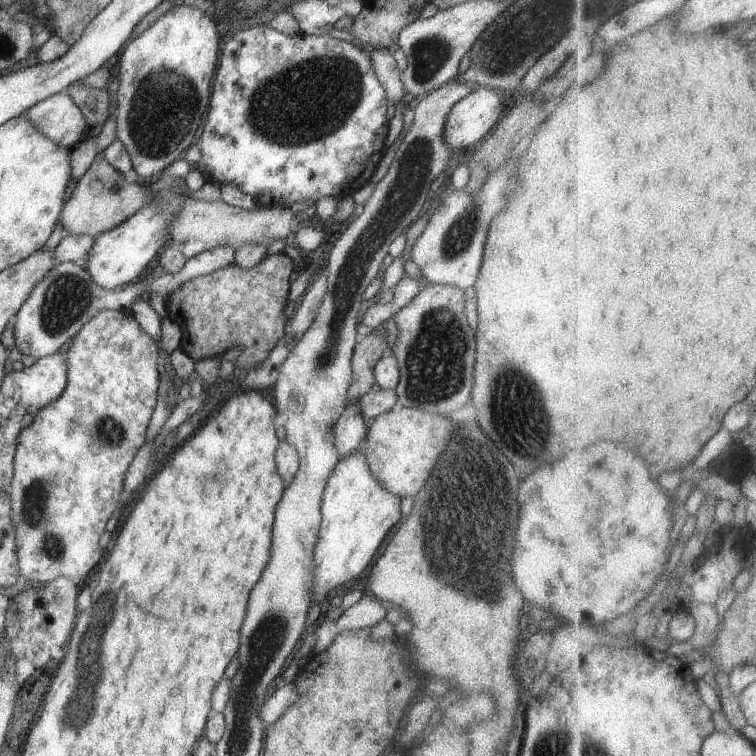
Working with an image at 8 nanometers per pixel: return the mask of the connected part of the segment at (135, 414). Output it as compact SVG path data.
M131 311L98 312L82 325L69 347L66 350L68 384L58 400L36 411L33 422L21 430L8 489L20 574L41 584L58 577L83 581L100 562L105 553L98 545L100 536L110 518L116 515L121 497L128 495L124 491L125 475L145 443L160 384L159 344L142 330Z

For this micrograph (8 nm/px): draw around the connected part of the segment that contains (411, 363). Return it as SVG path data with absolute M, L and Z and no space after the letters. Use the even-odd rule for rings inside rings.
M430 283L425 290L430 290L426 296L434 300L434 308L430 302L426 302L428 308L424 314L432 314L432 310L436 310L436 300L440 302L440 311L436 311L434 316L416 316L420 308L418 302L424 292L393 315L394 324L398 328L398 342L391 349L400 370L400 380L395 388L398 405L418 408L424 412L452 414L454 410L460 410L470 398L475 334L466 321L464 291L461 288ZM454 358L458 358L458 370L454 368Z

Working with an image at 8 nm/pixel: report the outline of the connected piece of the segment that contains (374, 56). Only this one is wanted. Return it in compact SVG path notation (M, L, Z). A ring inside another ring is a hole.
M393 49L369 50L372 66L378 80L382 83L388 99L398 103L407 98L401 72L394 60Z

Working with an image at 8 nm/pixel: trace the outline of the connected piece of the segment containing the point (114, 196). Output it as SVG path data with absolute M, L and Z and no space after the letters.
M100 154L99 160L90 165L88 172L79 178L70 199L66 201L59 219L64 228L64 234L70 236L91 236L96 238L103 232L116 228L140 208L152 202L152 194L147 190L148 183L140 184L126 182L124 175L114 166L110 166Z

